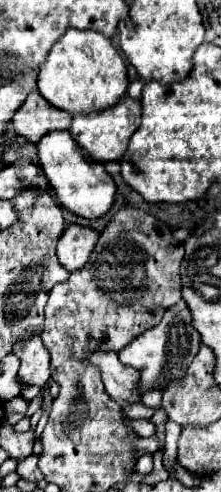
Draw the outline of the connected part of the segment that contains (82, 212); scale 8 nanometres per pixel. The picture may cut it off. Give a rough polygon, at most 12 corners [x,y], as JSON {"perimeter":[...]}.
{"perimeter":[[55,131],[37,145],[59,199],[83,219],[115,201],[115,181],[73,141]]}

